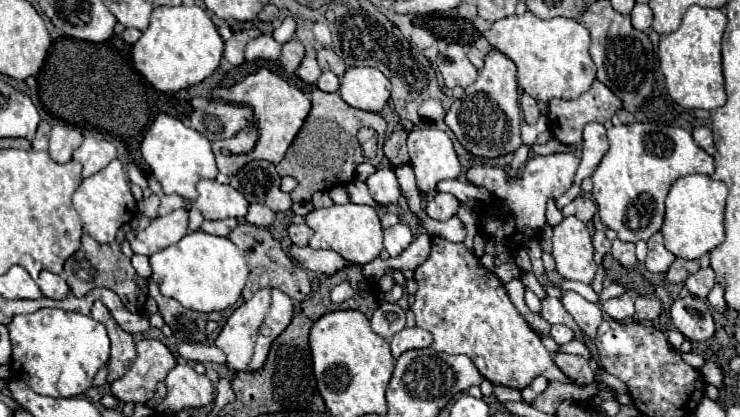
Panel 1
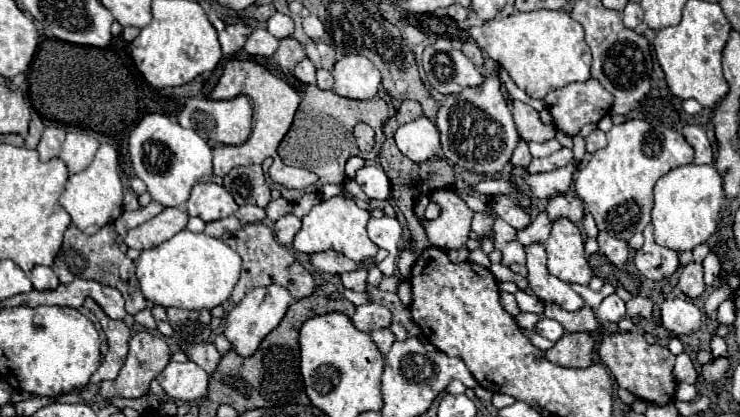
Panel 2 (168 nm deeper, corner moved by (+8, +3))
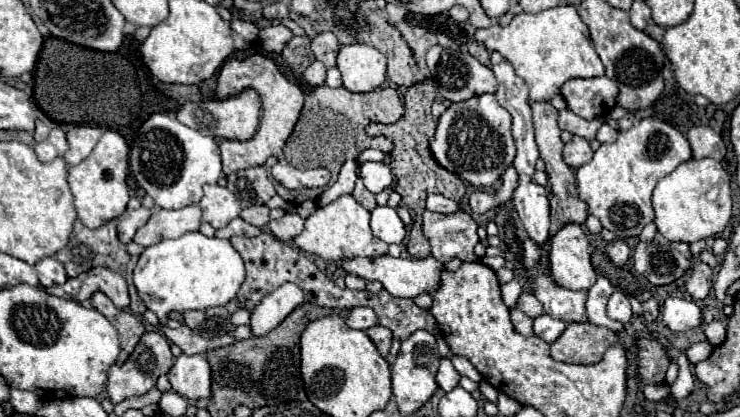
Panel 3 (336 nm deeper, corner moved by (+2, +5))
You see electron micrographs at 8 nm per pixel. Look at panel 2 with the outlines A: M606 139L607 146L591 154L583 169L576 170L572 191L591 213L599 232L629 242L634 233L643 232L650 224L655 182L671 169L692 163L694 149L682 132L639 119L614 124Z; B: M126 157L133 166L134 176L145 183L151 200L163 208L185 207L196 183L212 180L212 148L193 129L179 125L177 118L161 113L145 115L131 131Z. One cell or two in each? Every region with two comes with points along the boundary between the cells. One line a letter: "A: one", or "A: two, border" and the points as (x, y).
A: one
B: one

